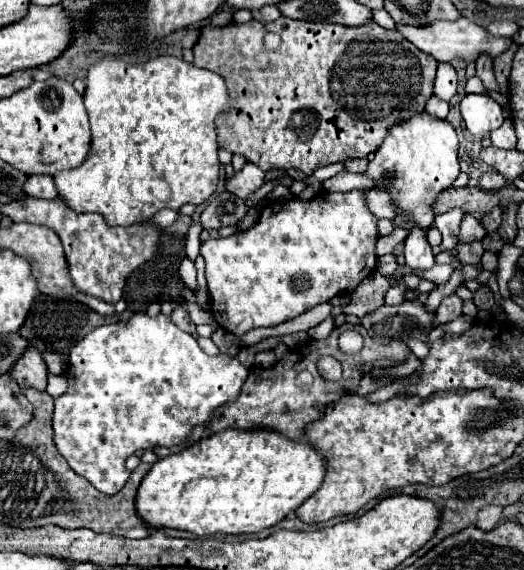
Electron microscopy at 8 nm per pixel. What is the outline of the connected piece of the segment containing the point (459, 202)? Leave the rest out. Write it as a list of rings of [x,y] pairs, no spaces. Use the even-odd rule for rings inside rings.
[[[465,186],[465,188],[445,188],[445,192],[441,192],[441,196],[437,196],[437,200],[433,204],[433,212],[443,214],[453,208],[461,208],[463,212],[469,212],[471,216],[481,220],[495,206],[499,206],[497,194]]]

